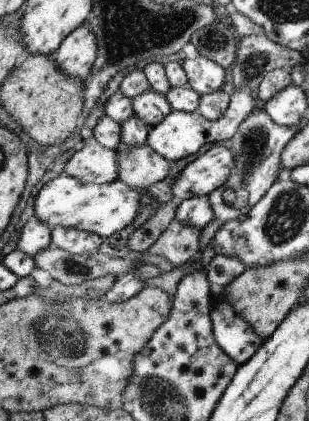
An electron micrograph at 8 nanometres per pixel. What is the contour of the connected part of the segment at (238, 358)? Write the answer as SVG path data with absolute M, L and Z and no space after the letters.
M225 300L212 302L209 317L214 342L237 367L252 358L262 341L244 320L231 311Z

